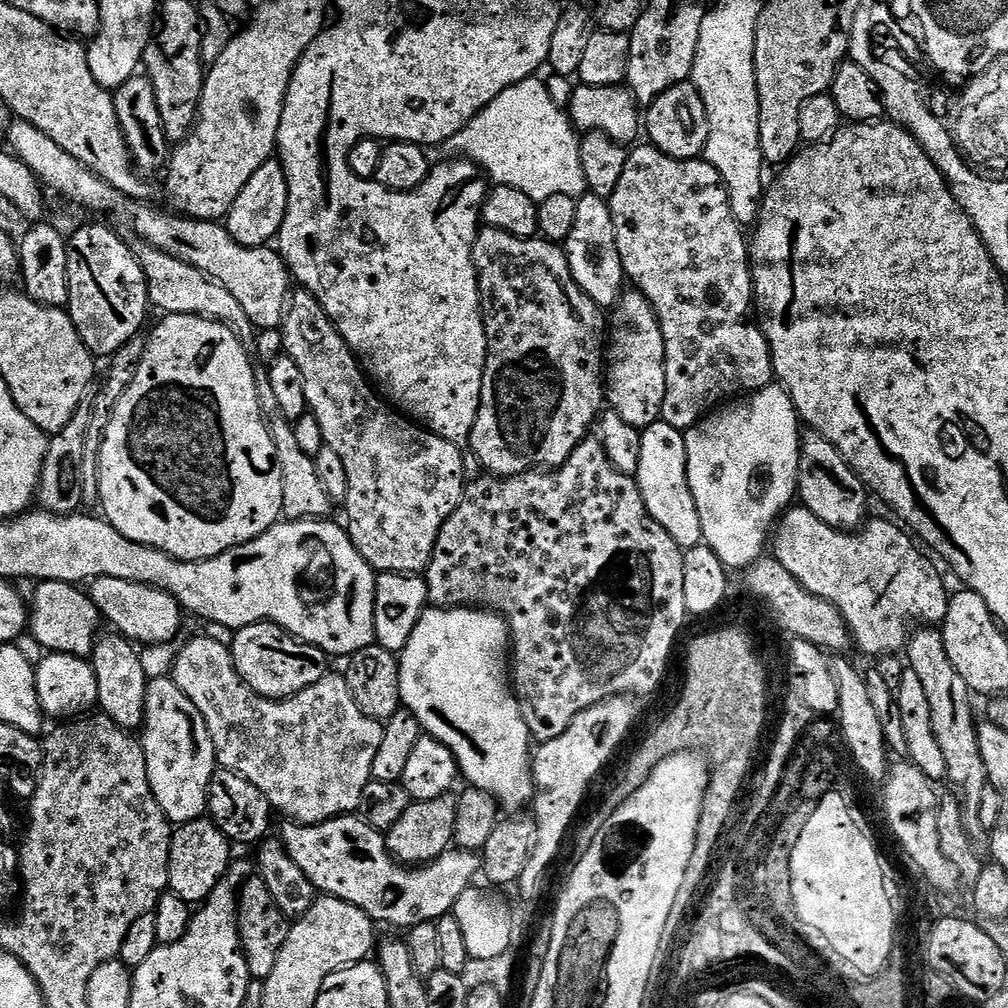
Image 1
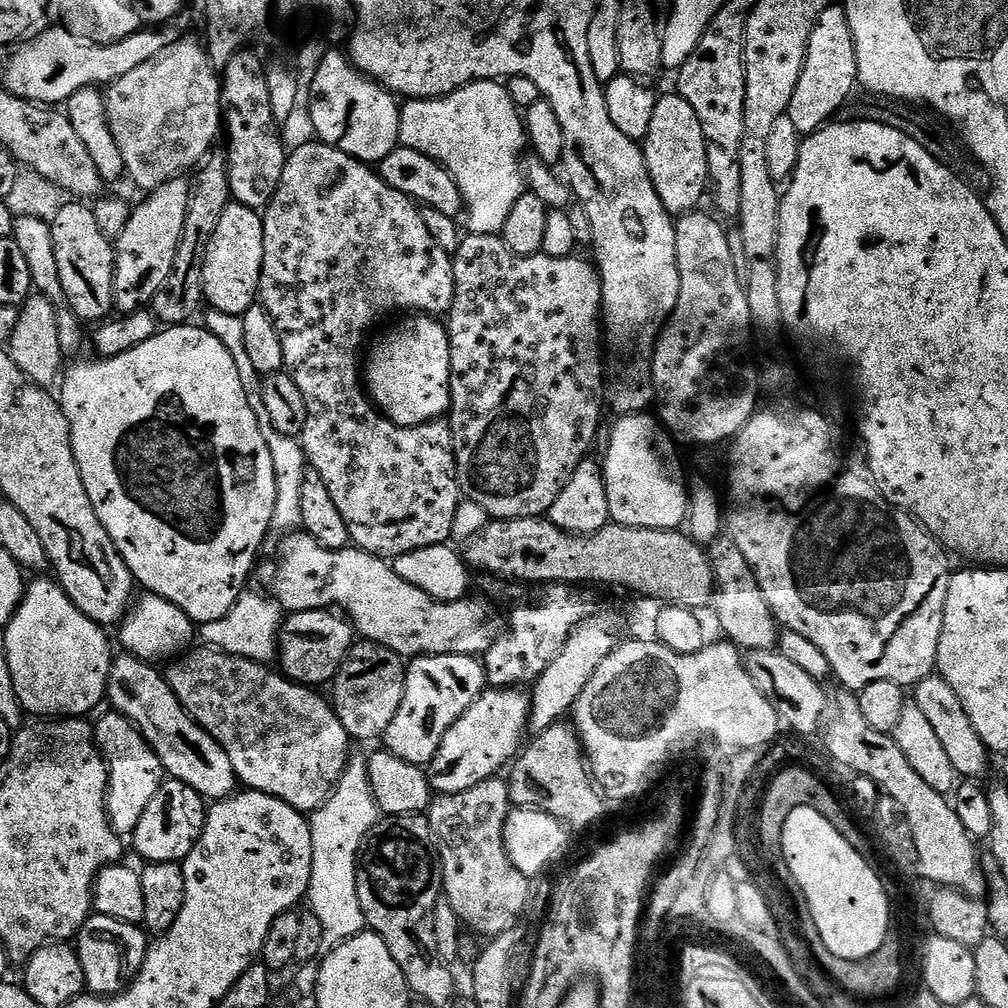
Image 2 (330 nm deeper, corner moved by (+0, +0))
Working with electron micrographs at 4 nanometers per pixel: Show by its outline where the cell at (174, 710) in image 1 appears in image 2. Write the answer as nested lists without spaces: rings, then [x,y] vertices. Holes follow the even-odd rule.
[[[108,710],[100,721],[95,721],[94,727],[96,744],[108,764],[108,821],[121,838],[131,838],[138,826],[138,818],[142,818],[146,806],[150,806],[150,798],[158,794],[166,773],[158,754],[154,754],[136,725],[122,713]]]

